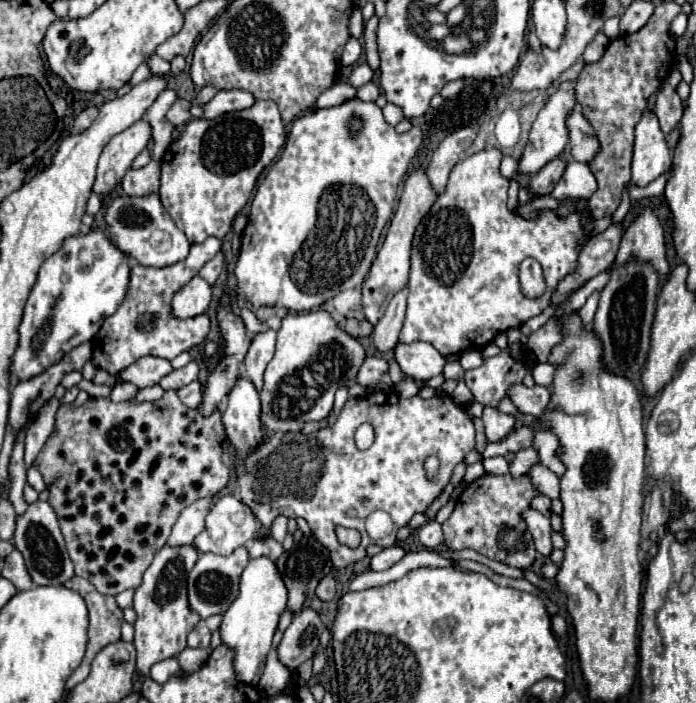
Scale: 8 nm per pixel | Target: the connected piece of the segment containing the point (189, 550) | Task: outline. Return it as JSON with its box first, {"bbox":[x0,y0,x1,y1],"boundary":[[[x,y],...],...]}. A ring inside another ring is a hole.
{"bbox":[134,546,200,676],"boundary":[[[164,546],[156,552],[154,562],[144,574],[142,584],[136,588],[134,604],[136,622],[134,622],[134,648],[136,648],[136,670],[142,676],[148,676],[152,664],[166,658],[178,656],[186,648],[188,632],[200,622],[200,616],[190,610],[186,594],[186,578],[192,566],[198,560],[194,546]]]}

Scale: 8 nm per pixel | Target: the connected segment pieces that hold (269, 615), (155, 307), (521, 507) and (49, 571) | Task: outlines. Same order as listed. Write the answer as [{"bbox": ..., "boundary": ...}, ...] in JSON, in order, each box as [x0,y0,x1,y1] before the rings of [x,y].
[{"bbox":[220,558,288,686],"boundary":[[[256,558],[250,560],[248,568],[242,574],[240,580],[240,596],[234,600],[234,604],[226,610],[222,624],[220,624],[220,638],[222,644],[232,648],[232,668],[236,672],[236,678],[244,684],[256,686],[266,664],[266,656],[272,646],[272,636],[278,626],[278,618],[286,608],[288,590],[276,570],[276,564],[268,558]]]},{"bbox":[92,238,222,376],"boundary":[[[208,238],[200,244],[192,244],[188,258],[172,266],[146,268],[140,264],[132,264],[126,298],[122,300],[118,310],[104,320],[98,336],[94,336],[92,340],[94,366],[100,366],[102,370],[114,376],[142,356],[160,356],[166,360],[174,360],[180,352],[198,346],[208,336],[208,316],[202,314],[188,320],[172,318],[170,300],[184,284],[188,284],[200,272],[200,268],[208,260],[212,260],[220,252],[220,248],[222,242],[218,238]]]},{"bbox":[442,474,538,568],"boundary":[[[486,474],[476,482],[468,484],[460,494],[452,516],[442,524],[444,542],[450,550],[476,550],[490,560],[498,560],[502,564],[514,568],[530,568],[536,560],[536,548],[532,536],[522,520],[522,512],[530,506],[530,500],[538,492],[532,488],[530,478],[522,476],[514,480],[510,474],[492,476]]]},{"bbox":[14,502,74,586],"boundary":[[[34,502],[28,510],[16,516],[16,532],[14,532],[14,546],[22,552],[26,570],[36,586],[62,586],[66,580],[74,576],[74,566],[68,556],[64,536],[58,526],[56,512],[48,502]]]}]

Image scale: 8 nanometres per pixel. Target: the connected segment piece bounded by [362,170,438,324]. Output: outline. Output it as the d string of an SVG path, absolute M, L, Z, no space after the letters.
M414 170L408 176L408 180L404 182L404 190L400 194L400 204L398 204L398 210L396 210L396 214L394 214L394 218L390 222L386 240L384 240L382 248L378 250L376 260L372 262L372 268L368 272L368 278L362 284L362 310L364 310L364 316L366 316L366 320L370 324L376 324L384 316L386 306L392 300L392 296L402 286L406 286L408 272L410 272L410 250L412 250L414 232L416 232L418 224L422 222L422 218L432 208L432 204L436 202L436 198L438 196L432 190L432 186L430 186L428 176L426 176L424 170Z

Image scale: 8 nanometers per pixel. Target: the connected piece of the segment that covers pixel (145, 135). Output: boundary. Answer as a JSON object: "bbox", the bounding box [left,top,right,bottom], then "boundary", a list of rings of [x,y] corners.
{"bbox":[92,118,152,194],"boundary":[[[146,118],[134,122],[124,132],[116,134],[102,150],[96,170],[96,180],[92,190],[96,194],[108,194],[122,180],[122,176],[130,170],[134,158],[148,146],[152,128]]]}

